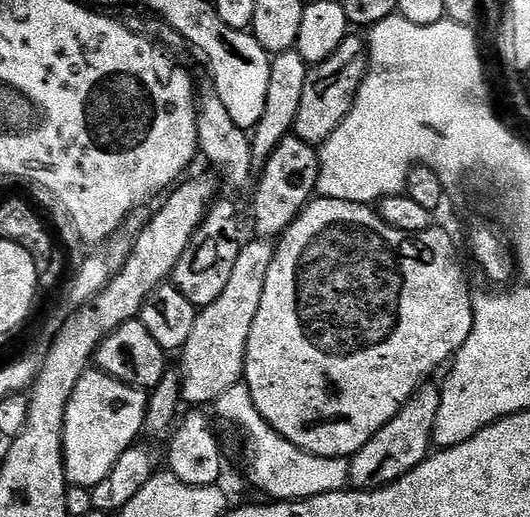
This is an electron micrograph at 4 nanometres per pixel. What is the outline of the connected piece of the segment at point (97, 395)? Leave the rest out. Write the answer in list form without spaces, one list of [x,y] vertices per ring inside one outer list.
[[[89,370],[78,378],[74,394],[66,406],[64,419],[64,472],[69,485],[91,488],[122,458],[126,449],[141,439],[148,409],[145,393],[99,370]]]

